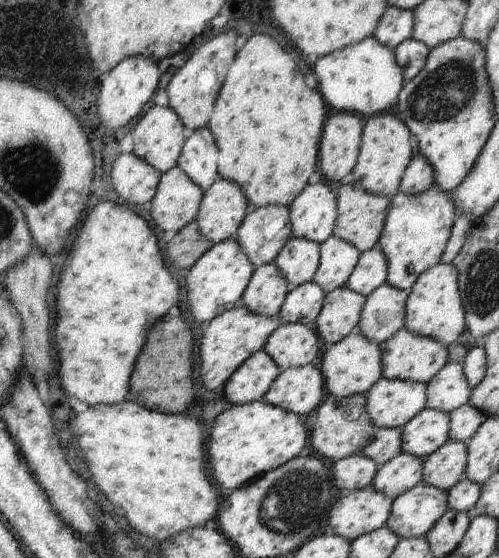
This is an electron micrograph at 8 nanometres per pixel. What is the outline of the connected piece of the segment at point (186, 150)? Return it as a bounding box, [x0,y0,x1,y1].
[178,127,220,193]

